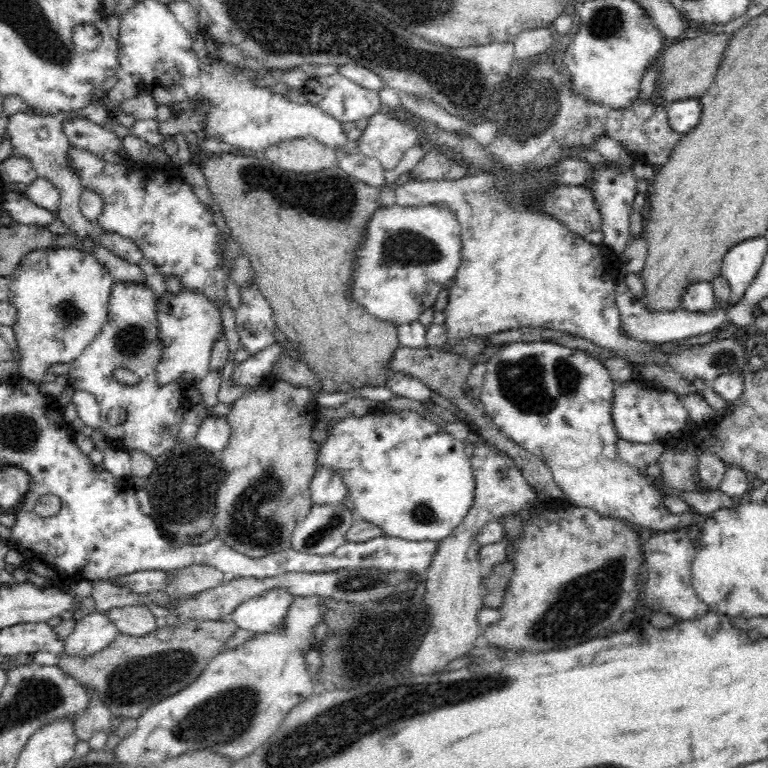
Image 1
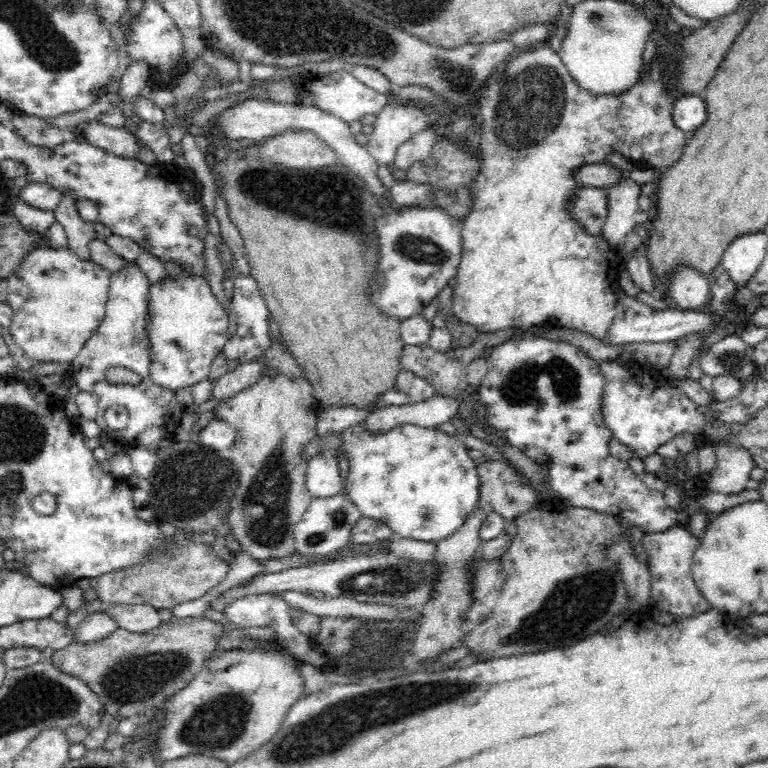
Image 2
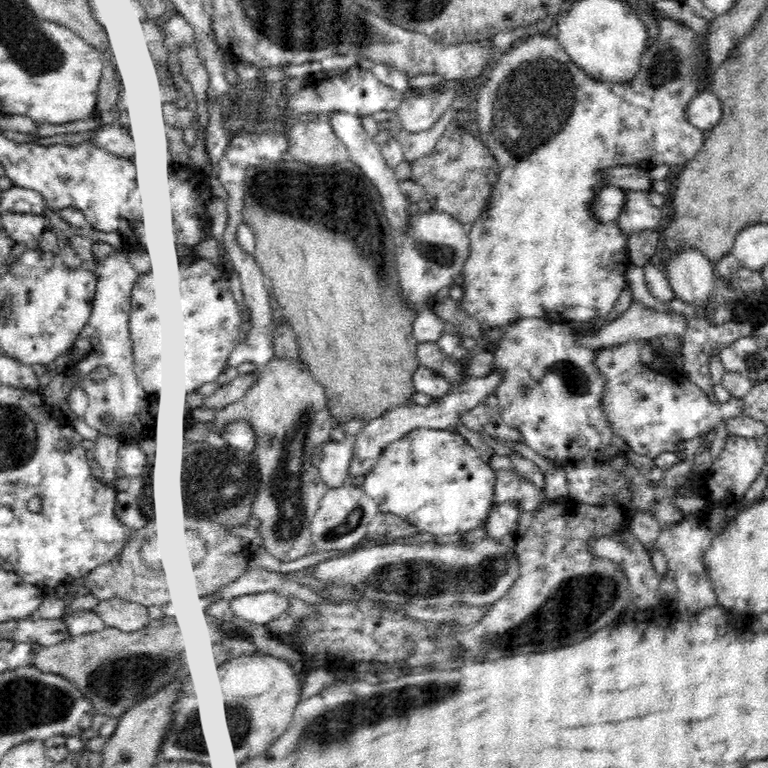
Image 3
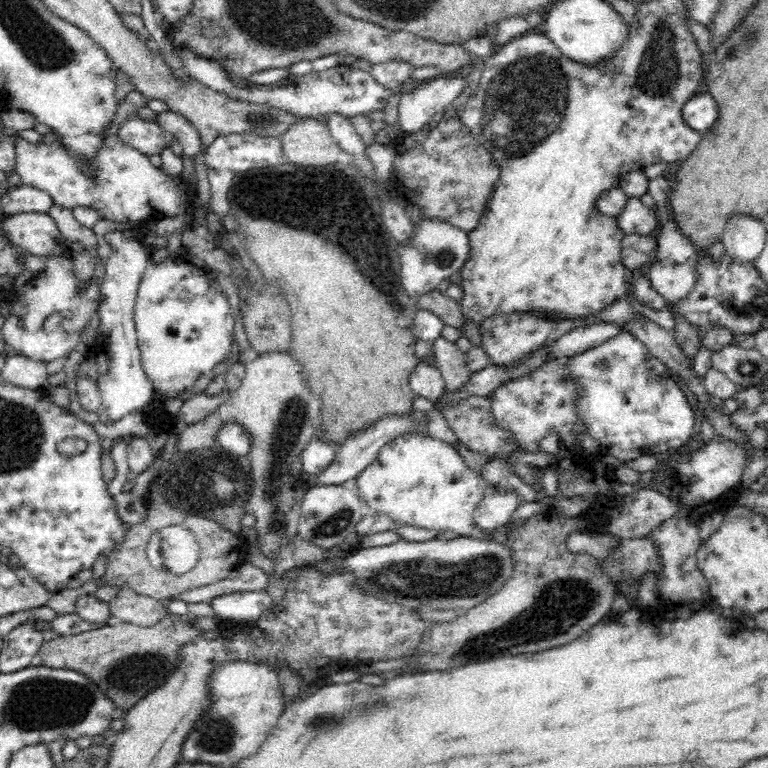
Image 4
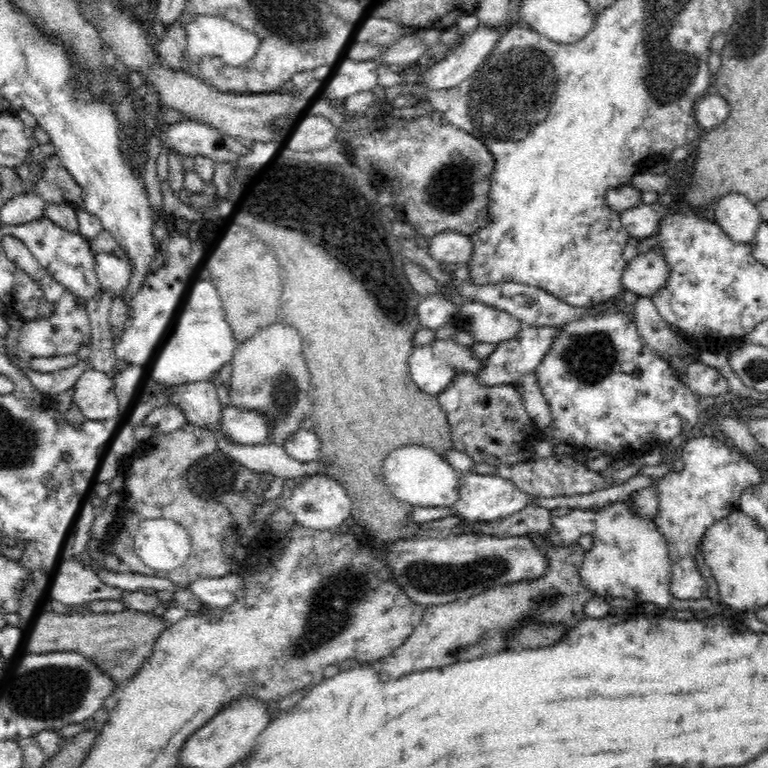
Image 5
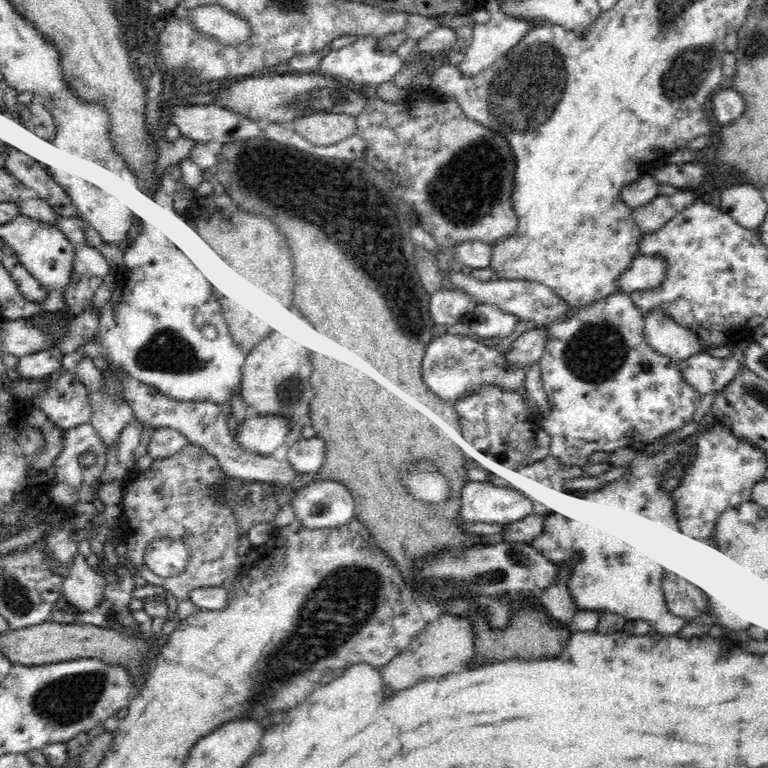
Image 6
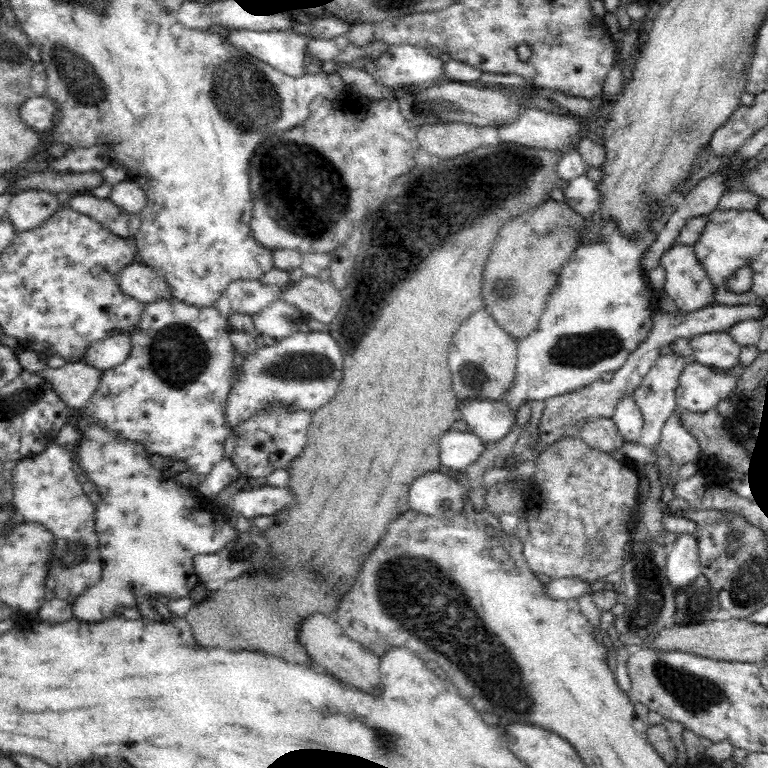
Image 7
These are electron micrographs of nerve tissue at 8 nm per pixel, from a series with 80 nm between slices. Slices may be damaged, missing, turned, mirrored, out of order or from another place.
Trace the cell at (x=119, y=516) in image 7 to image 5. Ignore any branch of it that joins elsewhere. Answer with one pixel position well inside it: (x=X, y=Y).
(x=630, y=560)

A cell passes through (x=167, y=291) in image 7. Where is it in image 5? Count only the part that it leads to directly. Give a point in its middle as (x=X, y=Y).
(x=647, y=275)

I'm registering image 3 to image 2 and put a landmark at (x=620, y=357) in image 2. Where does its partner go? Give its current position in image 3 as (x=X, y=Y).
(x=632, y=355)

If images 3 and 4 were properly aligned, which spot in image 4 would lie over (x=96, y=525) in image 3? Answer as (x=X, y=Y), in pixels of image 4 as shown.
(x=107, y=523)

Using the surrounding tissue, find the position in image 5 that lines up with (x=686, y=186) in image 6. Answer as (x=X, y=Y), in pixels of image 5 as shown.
(x=677, y=190)

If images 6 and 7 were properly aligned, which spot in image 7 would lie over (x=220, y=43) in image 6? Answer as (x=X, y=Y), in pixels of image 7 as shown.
(x=554, y=54)

